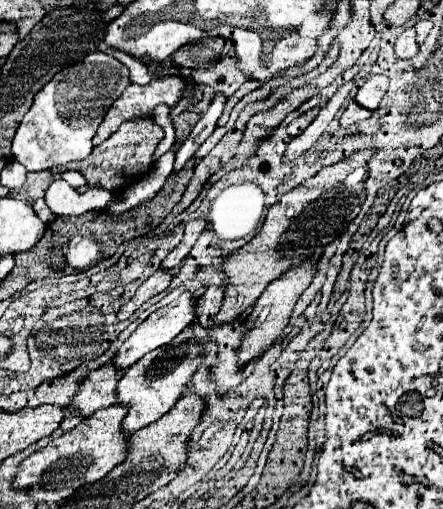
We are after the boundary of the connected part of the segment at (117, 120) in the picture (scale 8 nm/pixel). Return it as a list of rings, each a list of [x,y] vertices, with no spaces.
[[[157,76],[153,78],[147,86],[139,84],[129,84],[129,88],[113,102],[109,112],[105,114],[93,144],[105,142],[123,122],[127,120],[137,120],[137,118],[151,118],[155,106],[167,104],[173,108],[181,96],[183,88],[187,88],[187,80],[181,76]]]

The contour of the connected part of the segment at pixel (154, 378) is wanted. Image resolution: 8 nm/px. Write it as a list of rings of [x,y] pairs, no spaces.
[[[185,328],[179,336],[175,336],[171,340],[171,344],[149,352],[147,356],[143,356],[139,362],[135,362],[133,366],[129,366],[123,372],[123,376],[117,382],[117,390],[115,390],[117,404],[129,406],[127,416],[121,422],[123,434],[133,434],[133,432],[149,426],[151,422],[159,420],[181,398],[183,386],[189,382],[189,378],[193,376],[193,372],[197,370],[197,366],[201,362],[199,360],[201,348],[197,348],[193,342],[189,342],[189,338],[191,338],[191,328]]]

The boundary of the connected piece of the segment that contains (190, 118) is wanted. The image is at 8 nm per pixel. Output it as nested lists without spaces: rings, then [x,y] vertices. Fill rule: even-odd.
[[[183,112],[183,114],[179,114],[179,116],[173,120],[175,146],[181,146],[181,144],[187,140],[187,136],[189,136],[189,132],[191,132],[191,128],[195,126],[197,120],[199,120],[199,114],[197,114],[197,112]]]

